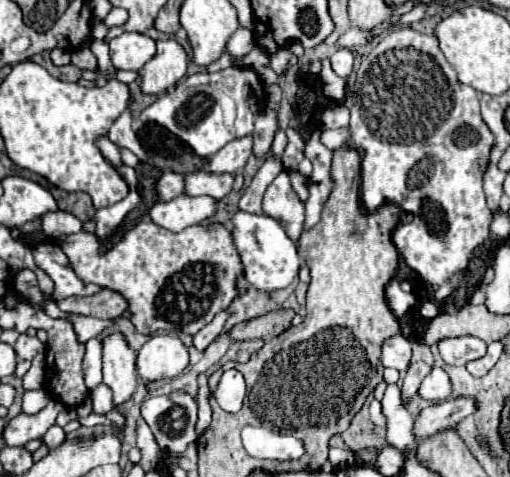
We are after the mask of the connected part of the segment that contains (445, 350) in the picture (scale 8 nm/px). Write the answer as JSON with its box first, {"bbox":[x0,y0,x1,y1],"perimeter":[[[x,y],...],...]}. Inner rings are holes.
{"bbox":[437,336,487,366],"perimeter":[[[457,336],[457,338],[439,340],[437,348],[445,364],[465,366],[467,362],[481,358],[487,350],[487,344],[475,336]]]}

